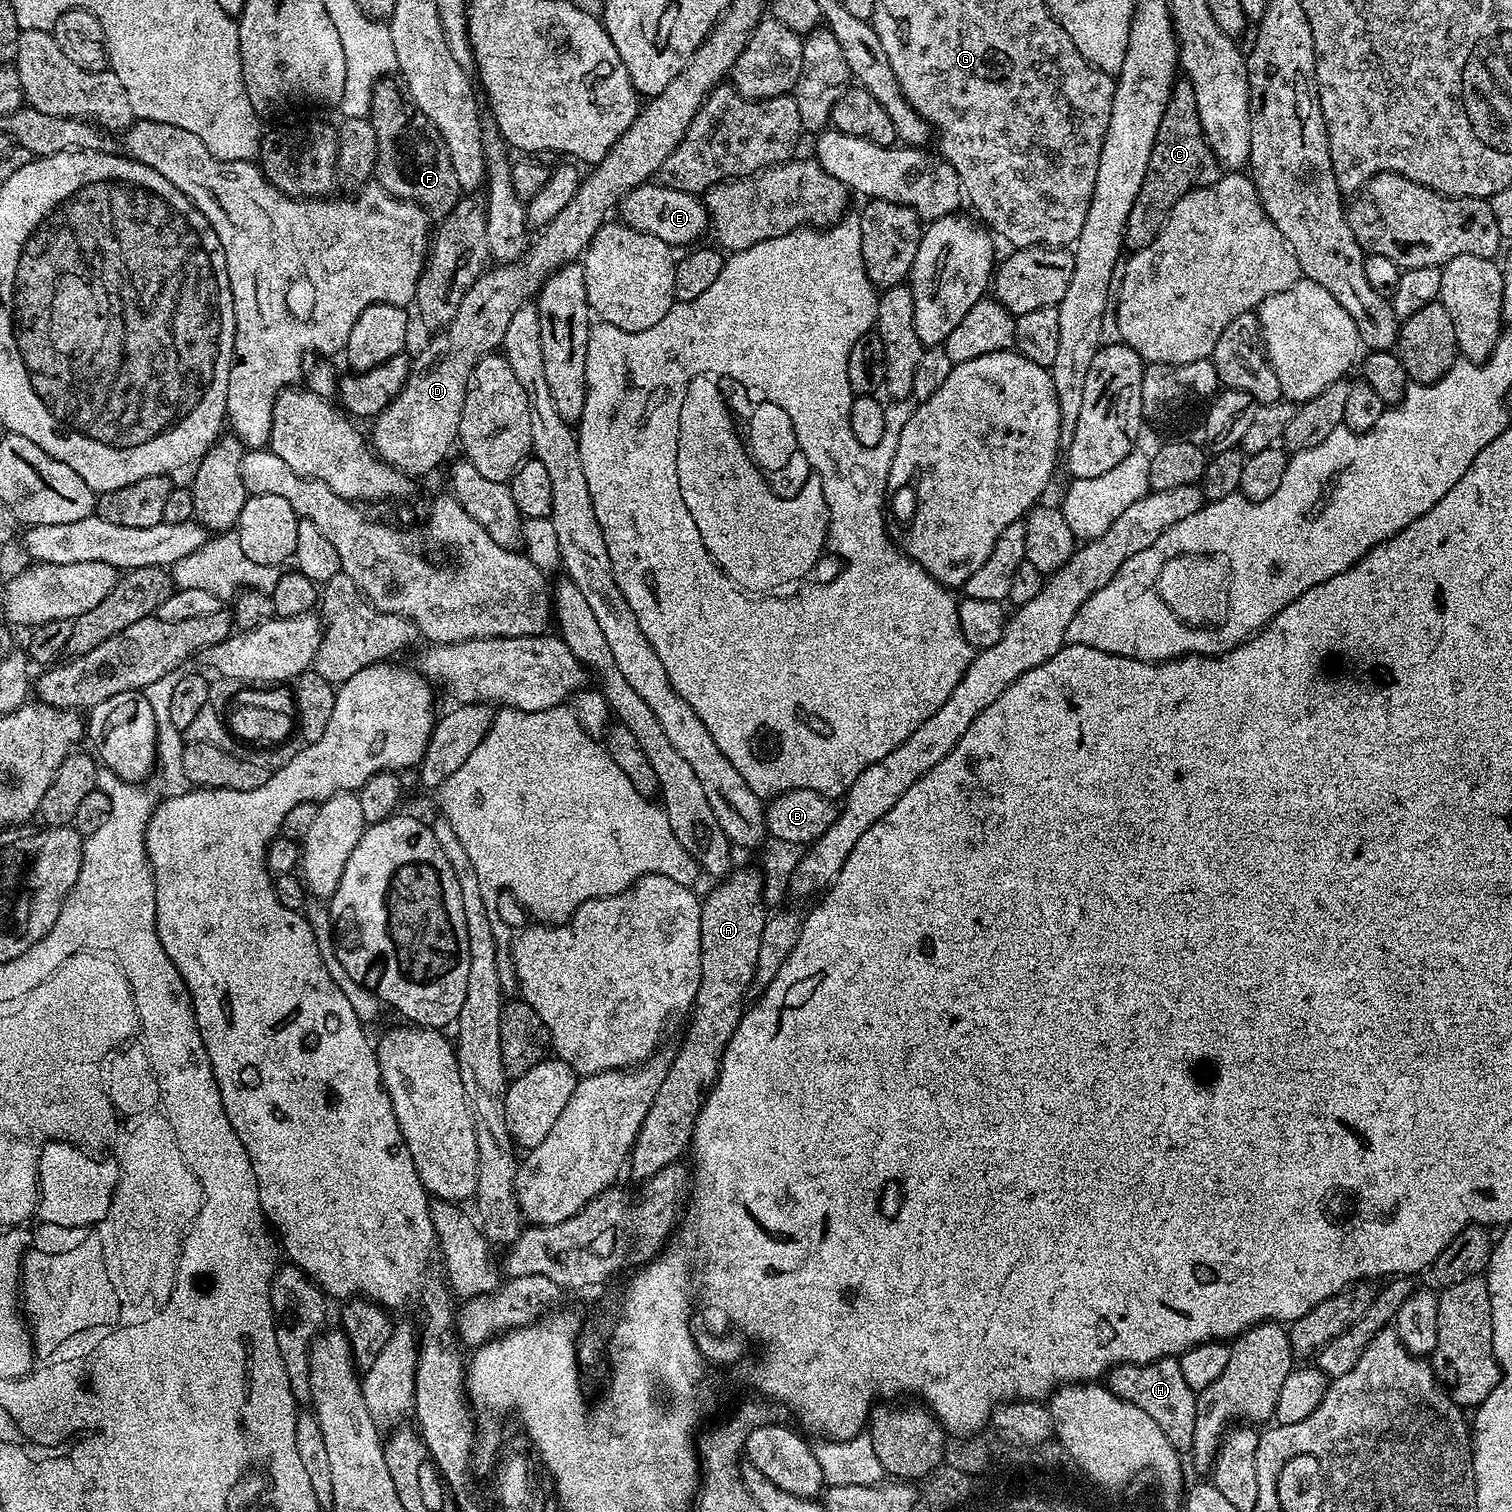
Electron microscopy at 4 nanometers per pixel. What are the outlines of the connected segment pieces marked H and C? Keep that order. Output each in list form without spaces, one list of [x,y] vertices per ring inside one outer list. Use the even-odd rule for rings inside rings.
[[[1163,1356],[1149,1364],[1115,1364],[1106,1373],[1106,1387],[1118,1398],[1138,1406],[1138,1410],[1146,1410],[1146,1414],[1158,1422],[1162,1434],[1170,1438],[1170,1446],[1174,1446],[1177,1452],[1184,1454],[1191,1449],[1198,1393],[1190,1390],[1177,1357]]]
[[[1186,78],[1177,79],[1172,85],[1172,96],[1162,114],[1154,146],[1150,150],[1150,166],[1146,166],[1146,178],[1138,198],[1128,215],[1124,231],[1124,248],[1135,250],[1150,246],[1164,225],[1164,220],[1177,202],[1193,188],[1212,183],[1221,175],[1222,168],[1208,141],[1198,118],[1192,83]]]

